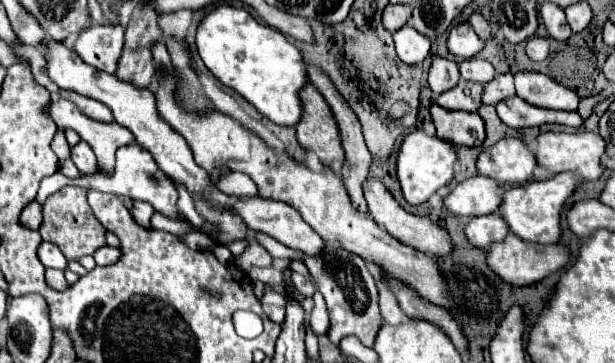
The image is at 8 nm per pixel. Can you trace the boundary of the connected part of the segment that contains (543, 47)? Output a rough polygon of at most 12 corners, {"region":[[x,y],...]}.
{"region":[[532,36],[526,42],[530,60],[548,58],[548,40]]}

